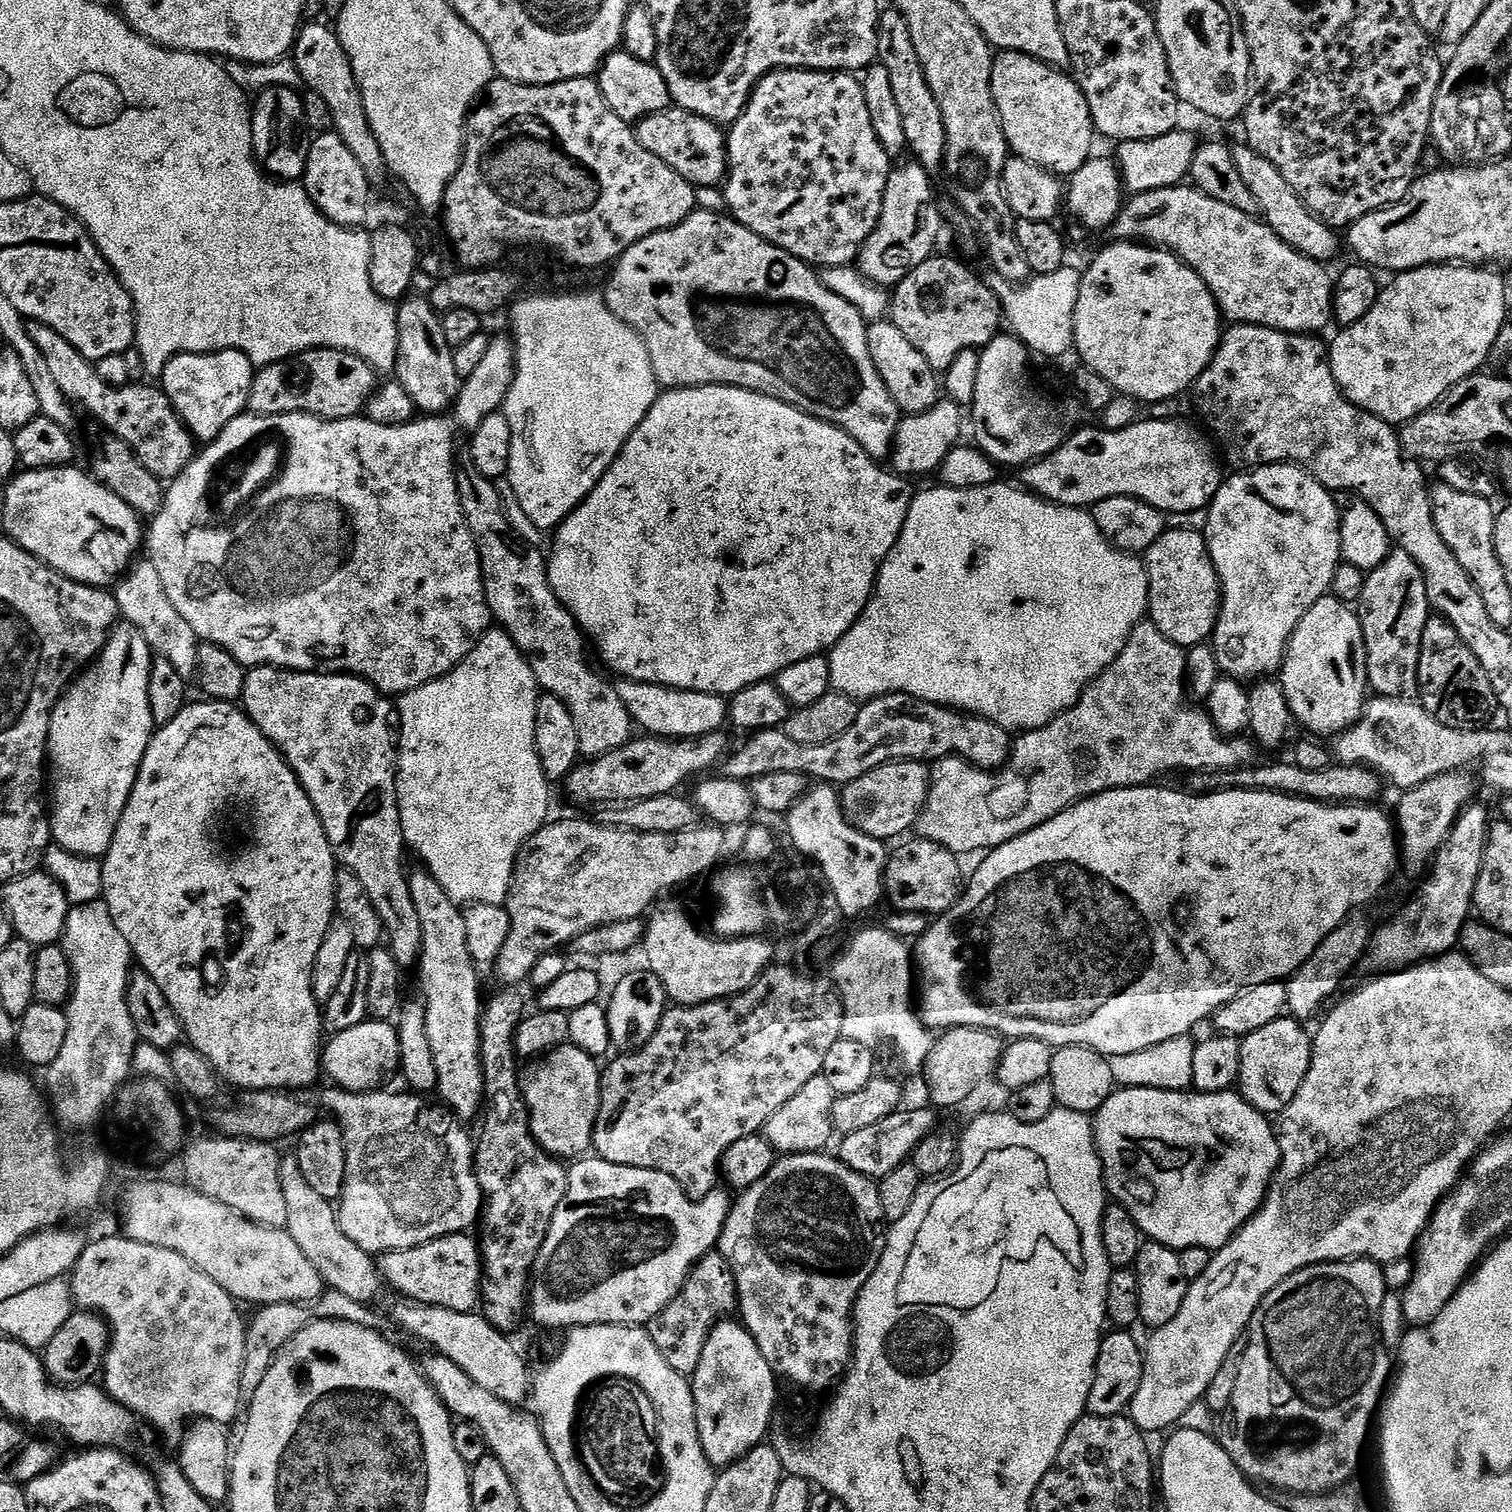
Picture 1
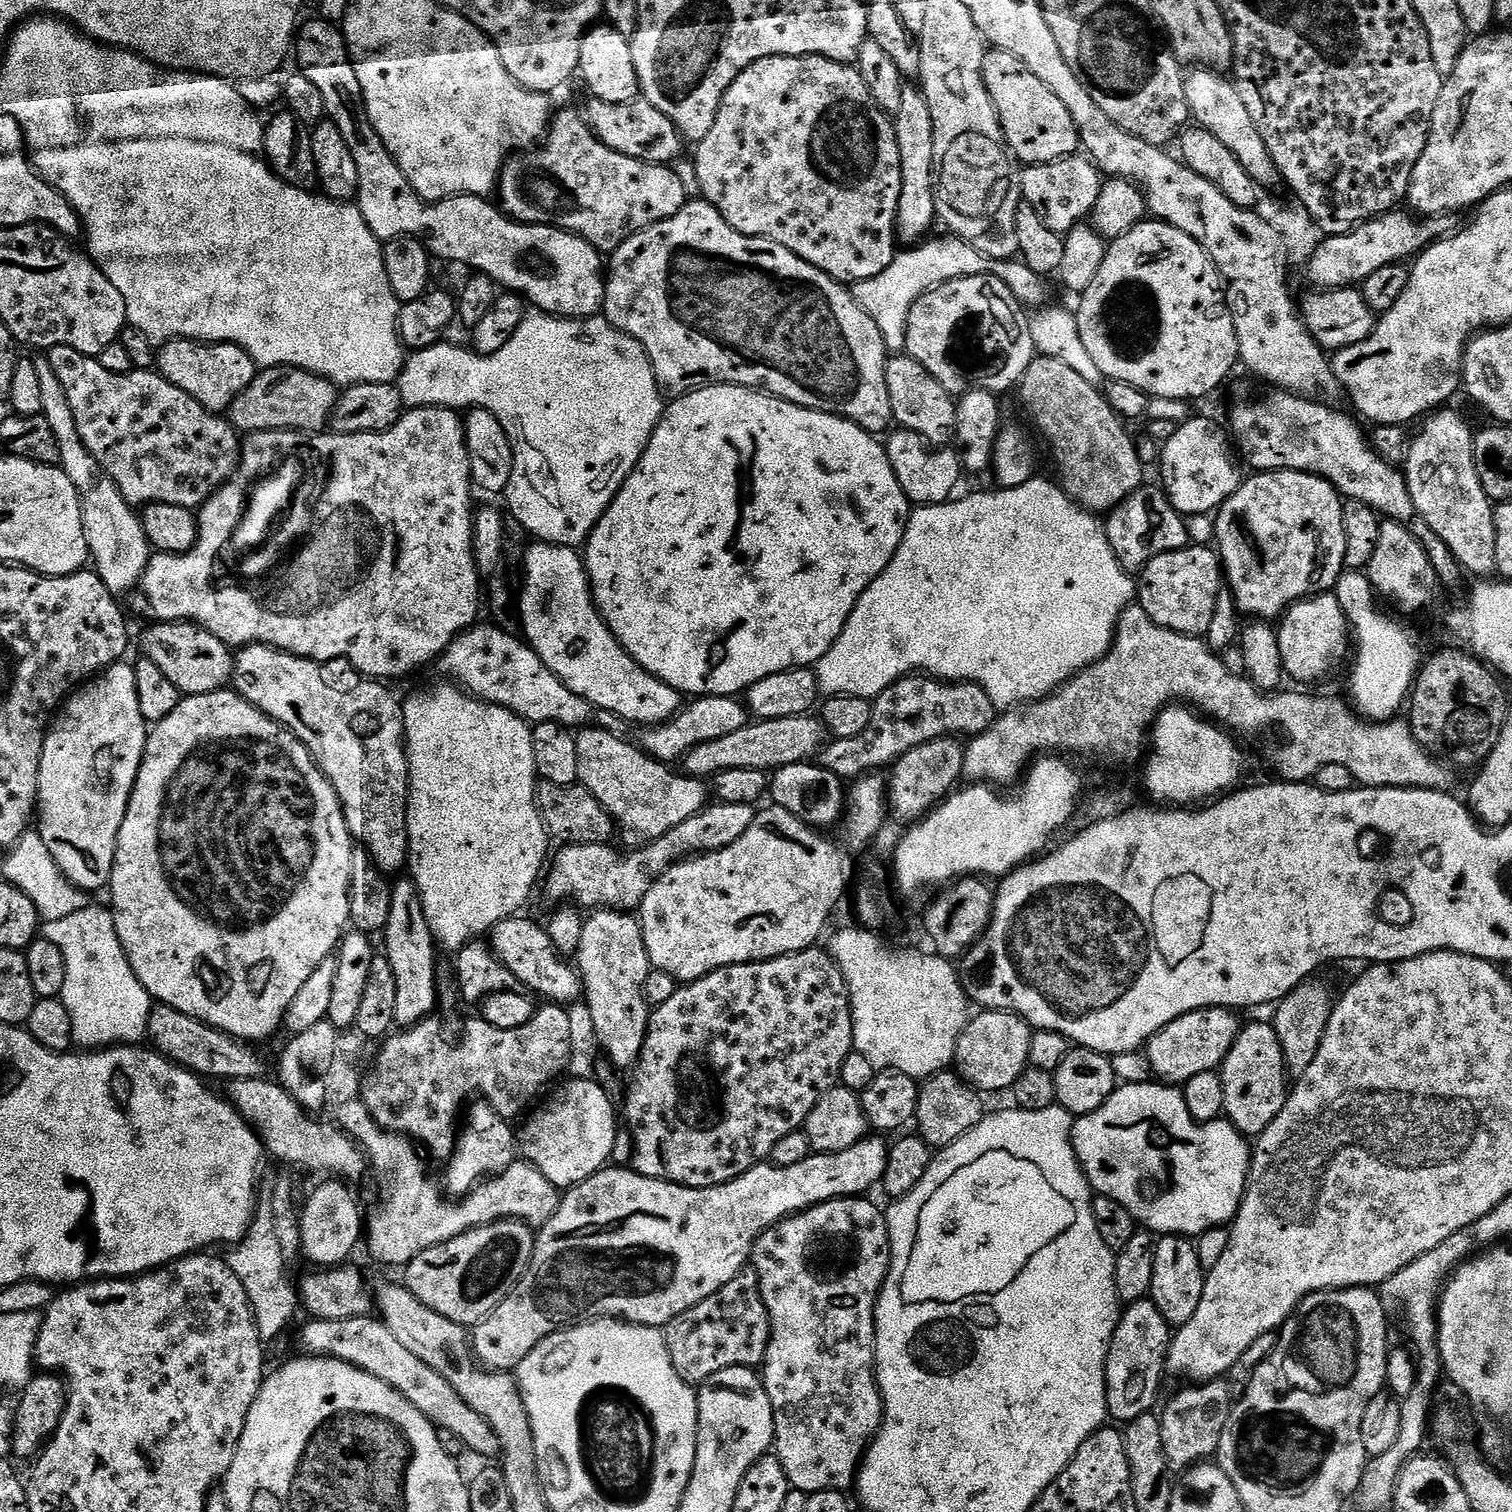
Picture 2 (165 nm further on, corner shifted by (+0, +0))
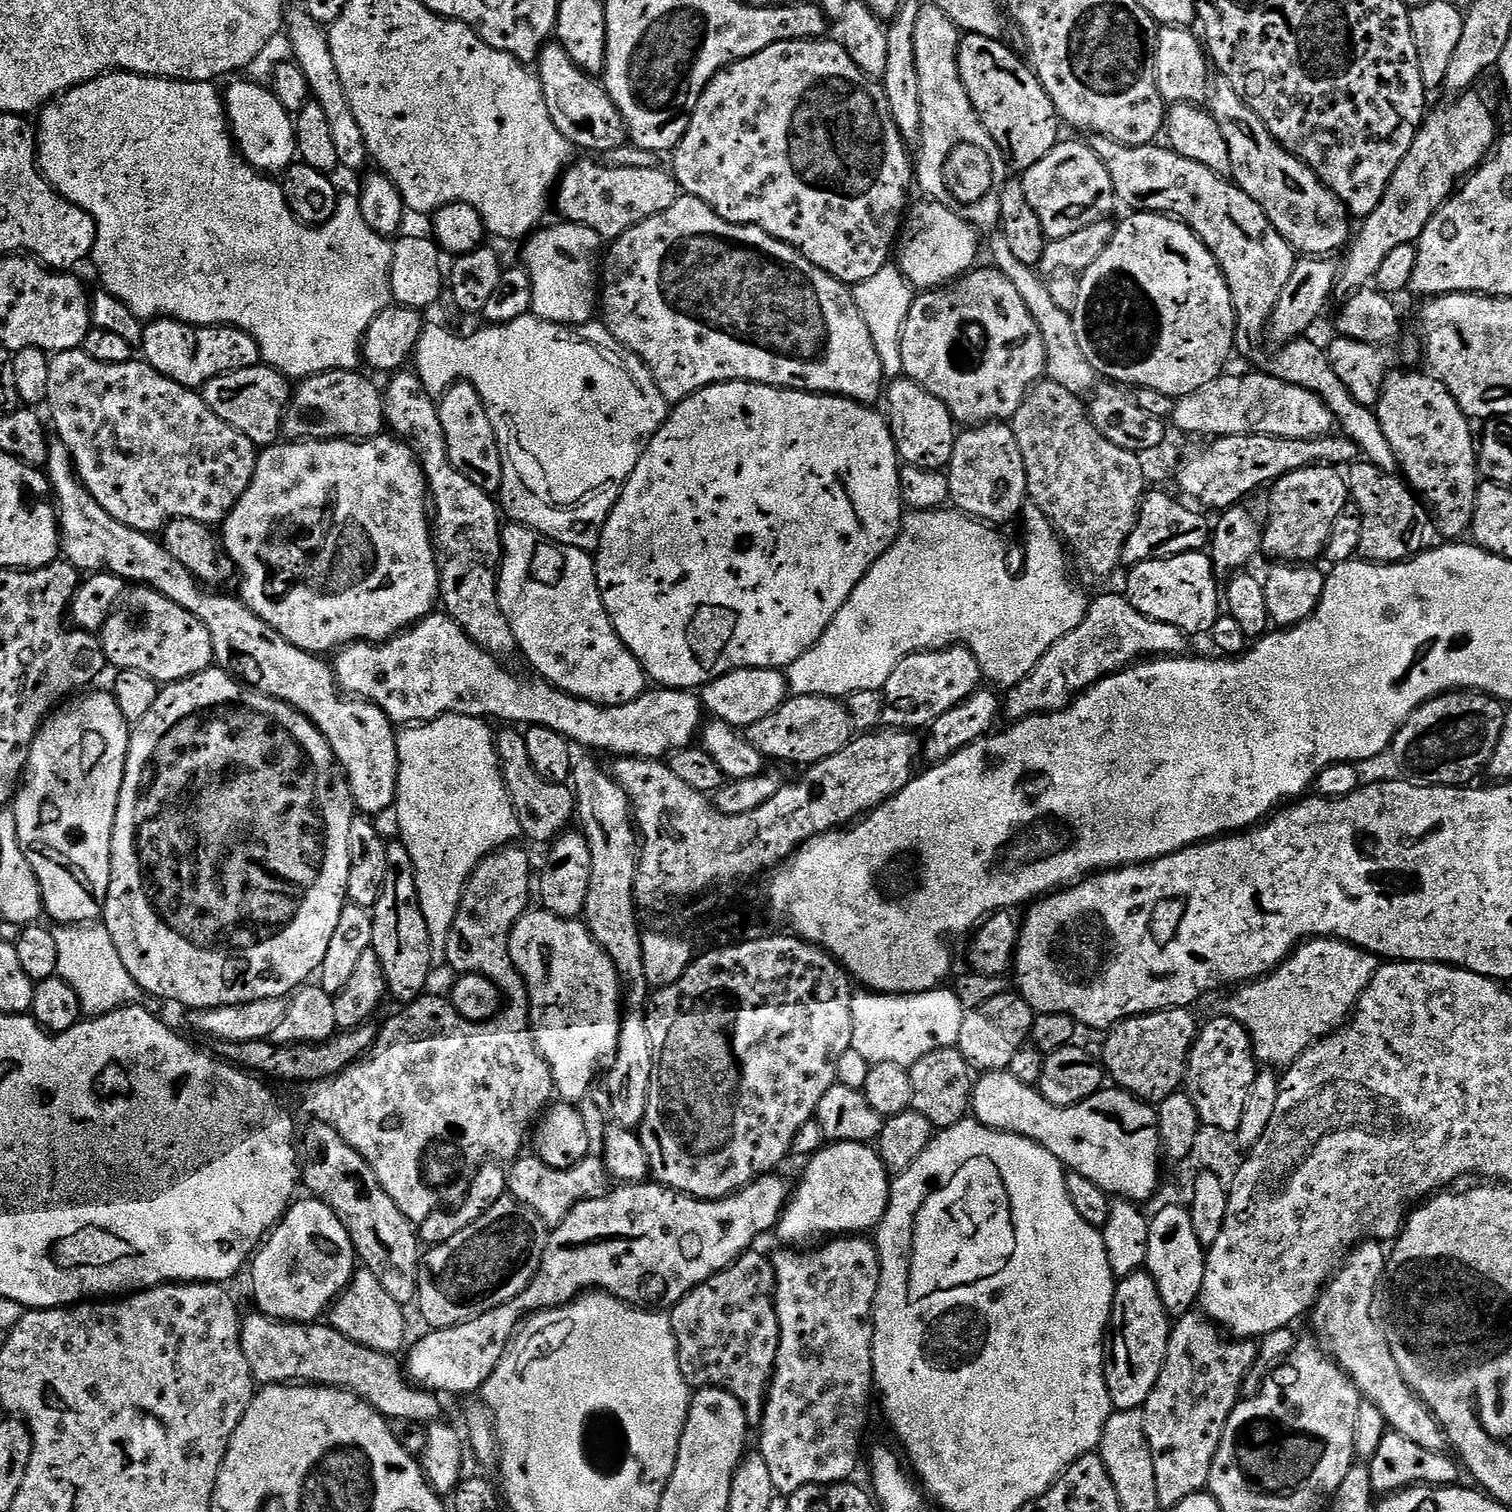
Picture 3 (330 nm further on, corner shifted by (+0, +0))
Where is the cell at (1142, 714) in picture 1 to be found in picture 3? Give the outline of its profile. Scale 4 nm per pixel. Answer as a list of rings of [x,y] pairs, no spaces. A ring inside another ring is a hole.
[[[1120,594],[1120,596],[1100,596],[1097,598],[1097,600],[1093,599],[1091,603],[1089,603],[1088,612],[1084,615],[1084,620],[1081,622],[1081,624],[1079,624],[1078,627],[1076,627],[1076,629],[1074,629],[1074,631],[1072,631],[1070,634],[1063,636],[1059,642],[1056,643],[1056,645],[1036,663],[1036,669],[1034,669],[1034,671],[1022,681],[1022,683],[1015,685],[1015,687],[1009,691],[1012,693],[1009,694],[1008,700],[1006,696],[1006,699],[1002,704],[1003,715],[1005,717],[1008,715],[1010,718],[1009,721],[1015,722],[1017,720],[1027,720],[1029,716],[1043,716],[1053,712],[1062,712],[1065,708],[1072,704],[1074,697],[1077,694],[1087,692],[1093,684],[1097,684],[1097,682],[1103,680],[1105,676],[1114,676],[1116,673],[1124,671],[1125,668],[1135,665],[1137,661],[1139,661],[1141,658],[1147,657],[1149,654],[1163,654],[1168,658],[1179,657],[1181,653],[1183,653],[1180,651],[1182,651],[1188,643],[1190,643],[1189,637],[1185,635],[1185,633],[1177,630],[1174,626],[1166,626],[1166,622],[1154,622],[1150,618],[1146,618],[1146,614],[1139,612],[1136,607],[1130,603],[1127,595]]]

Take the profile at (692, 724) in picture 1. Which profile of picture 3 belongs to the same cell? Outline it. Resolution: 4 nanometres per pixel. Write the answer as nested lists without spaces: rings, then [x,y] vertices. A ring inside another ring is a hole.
[[[509,523],[502,532],[502,563],[498,573],[500,605],[510,622],[517,649],[532,663],[537,677],[549,684],[596,704],[625,704],[637,700],[646,690],[644,667],[618,638],[604,609],[593,557],[587,552],[547,540],[533,528]]]

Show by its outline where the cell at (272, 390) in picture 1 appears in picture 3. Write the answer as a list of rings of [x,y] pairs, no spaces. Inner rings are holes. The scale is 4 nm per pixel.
[[[257,366],[243,368],[237,372],[228,372],[225,376],[214,378],[202,389],[204,401],[234,430],[246,434],[250,442],[257,446],[271,446],[281,439],[284,426],[284,414],[294,391],[289,377],[282,375],[275,368]]]

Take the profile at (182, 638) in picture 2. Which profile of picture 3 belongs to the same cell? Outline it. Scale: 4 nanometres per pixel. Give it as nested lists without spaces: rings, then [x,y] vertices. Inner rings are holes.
[[[140,586],[135,591],[109,615],[98,632],[104,659],[111,667],[113,664],[113,669],[146,674],[157,684],[167,686],[213,667],[212,635],[202,621],[153,588]]]

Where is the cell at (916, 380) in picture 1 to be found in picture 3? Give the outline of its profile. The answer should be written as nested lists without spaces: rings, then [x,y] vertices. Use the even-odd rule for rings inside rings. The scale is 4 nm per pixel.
[[[896,378],[887,385],[886,419],[896,443],[896,454],[904,464],[922,470],[939,472],[947,469],[954,454],[954,442],[958,435],[958,425],[950,410],[930,390],[918,386],[918,382],[907,378]]]

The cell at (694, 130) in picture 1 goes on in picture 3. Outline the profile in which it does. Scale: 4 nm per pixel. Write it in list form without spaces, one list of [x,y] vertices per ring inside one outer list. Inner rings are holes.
[[[549,42],[540,49],[539,64],[538,75],[542,94],[546,98],[546,110],[550,110],[554,126],[558,126],[558,130],[568,139],[569,144],[577,149],[585,148],[588,151],[585,153],[588,154],[607,154],[629,143],[628,126],[614,102],[608,97],[603,83],[577,68],[570,54],[566,54],[559,42]]]

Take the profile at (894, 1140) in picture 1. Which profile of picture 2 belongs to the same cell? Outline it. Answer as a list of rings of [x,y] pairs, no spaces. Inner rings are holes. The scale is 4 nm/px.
[[[876,1134],[857,1141],[856,1144],[842,1150],[841,1152],[821,1152],[819,1154],[809,1154],[802,1162],[794,1166],[781,1168],[771,1162],[758,1162],[750,1170],[746,1170],[741,1176],[735,1176],[732,1180],[718,1186],[709,1188],[684,1188],[680,1184],[672,1184],[668,1180],[655,1180],[649,1176],[643,1176],[632,1171],[628,1166],[605,1166],[599,1172],[595,1172],[582,1181],[575,1184],[573,1188],[567,1189],[561,1195],[560,1204],[557,1205],[550,1219],[545,1224],[539,1225],[535,1233],[536,1241],[530,1254],[530,1262],[526,1266],[524,1273],[519,1276],[507,1296],[490,1314],[486,1314],[471,1329],[470,1343],[472,1351],[479,1363],[483,1367],[494,1372],[512,1372],[542,1342],[544,1337],[551,1332],[558,1332],[562,1328],[567,1328],[577,1322],[587,1322],[593,1318],[619,1318],[630,1324],[645,1324],[648,1328],[663,1329],[665,1324],[690,1310],[690,1306],[698,1306],[710,1294],[714,1294],[726,1282],[730,1282],[735,1276],[740,1275],[742,1269],[749,1263],[751,1248],[759,1238],[772,1225],[787,1220],[790,1216],[795,1216],[797,1212],[803,1212],[805,1208],[813,1204],[824,1204],[827,1200],[840,1200],[843,1196],[863,1197],[868,1194],[872,1187],[876,1188],[881,1183],[883,1172],[886,1170],[887,1154],[889,1145],[880,1141],[881,1137]]]

